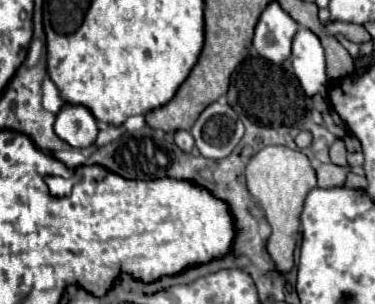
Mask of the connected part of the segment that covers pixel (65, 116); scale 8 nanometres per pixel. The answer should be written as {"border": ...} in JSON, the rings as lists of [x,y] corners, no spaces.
{"border":[[[65,103],[55,119],[55,133],[71,147],[89,147],[97,137],[97,121],[83,105]]]}

